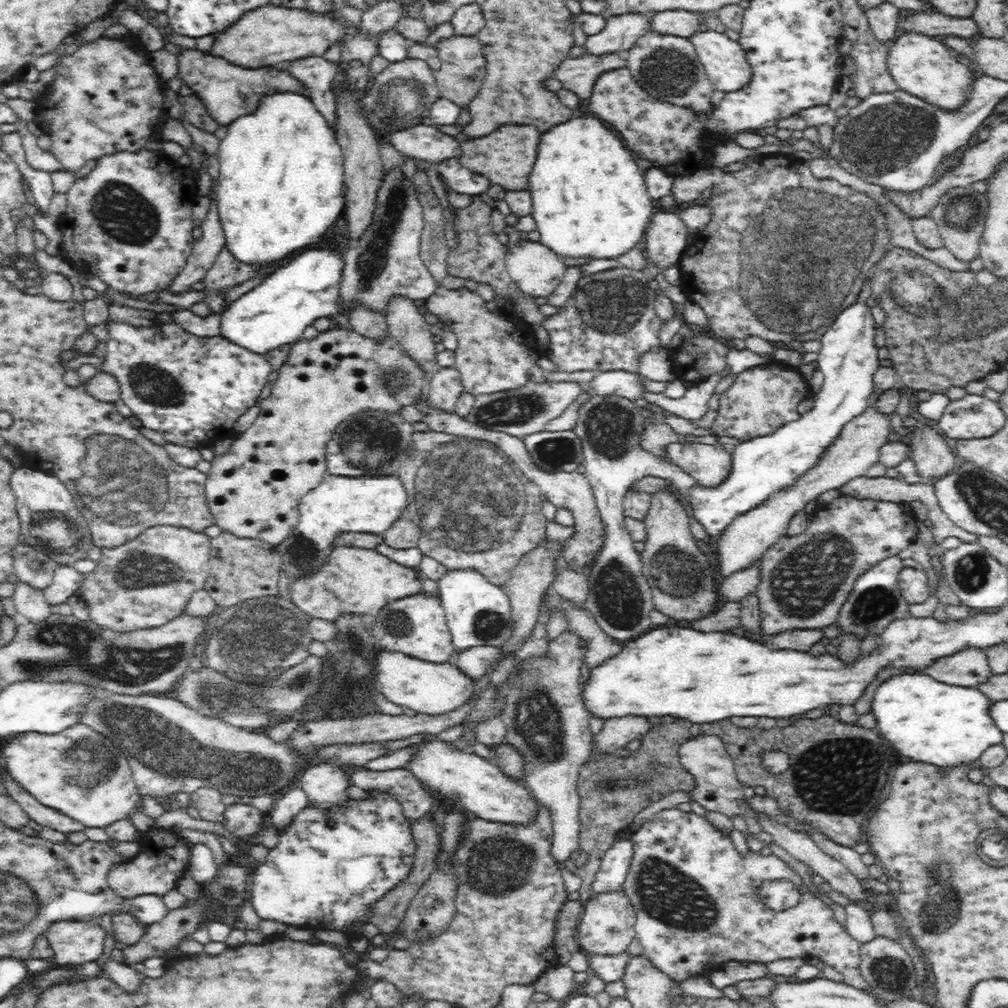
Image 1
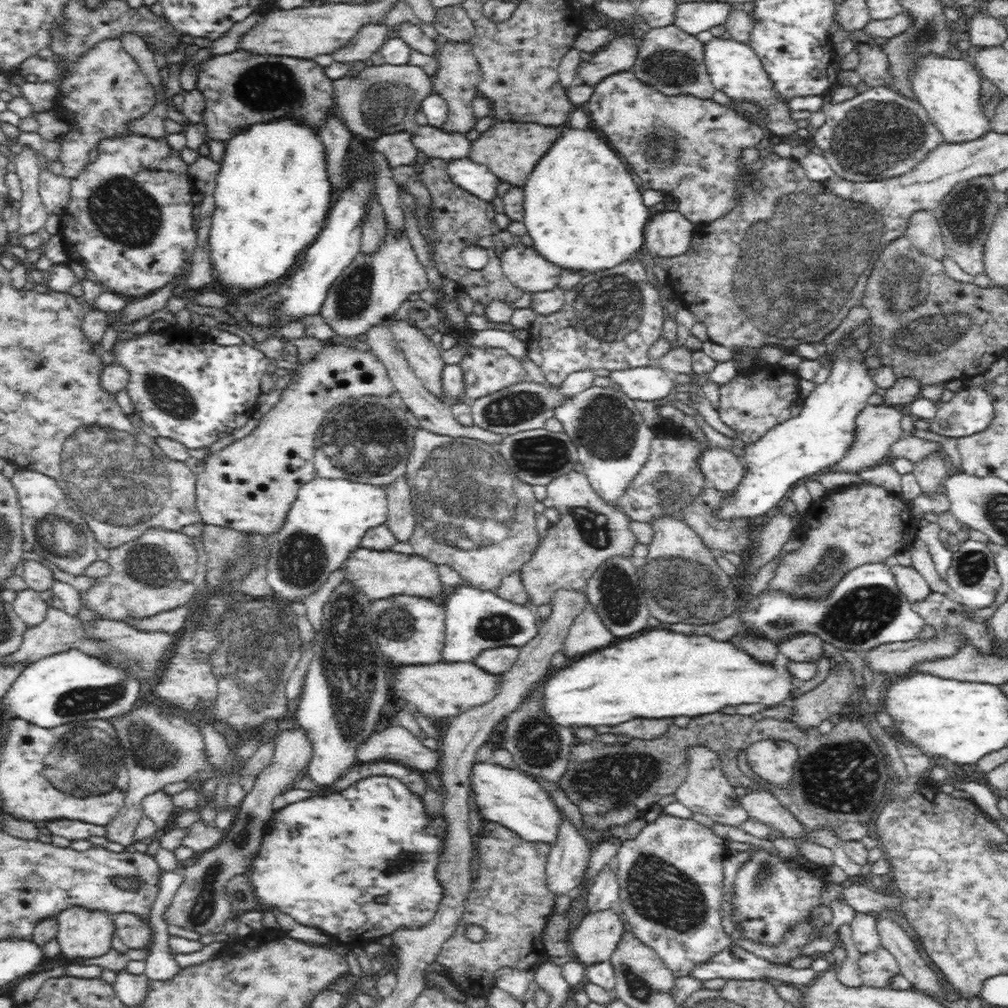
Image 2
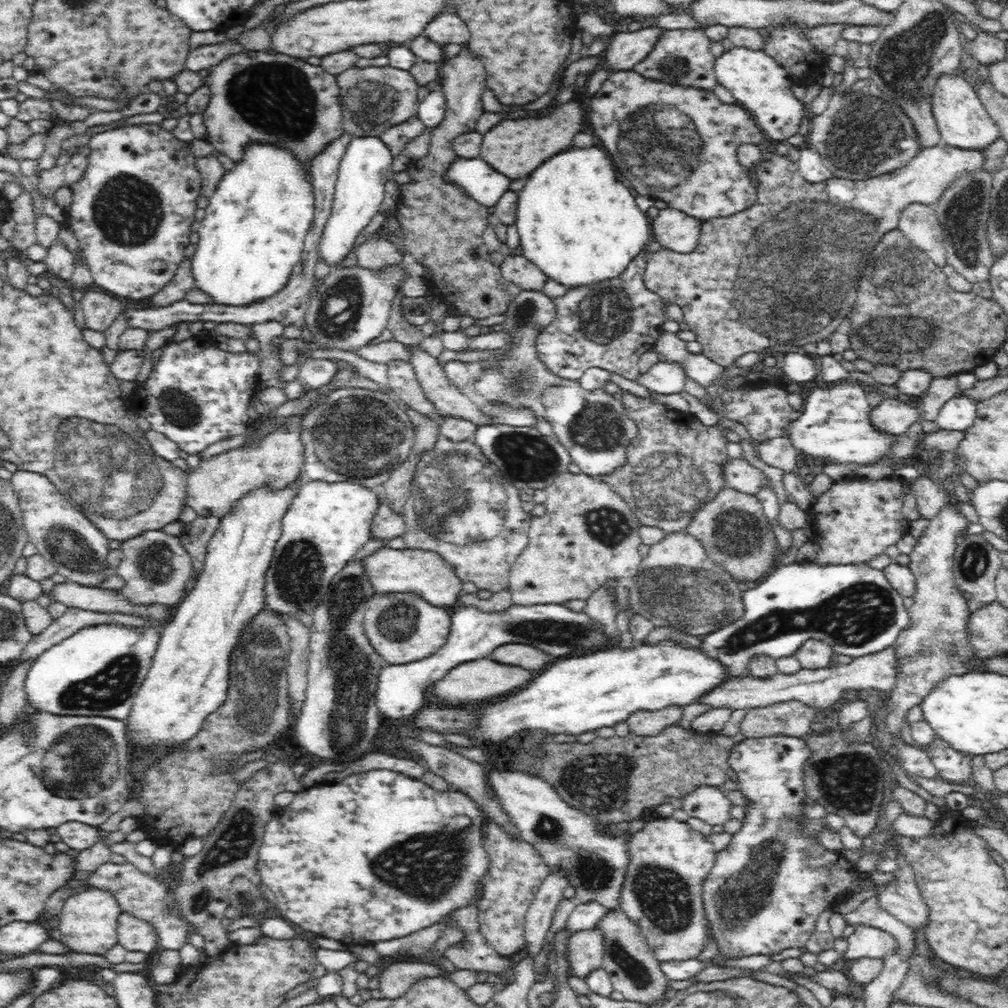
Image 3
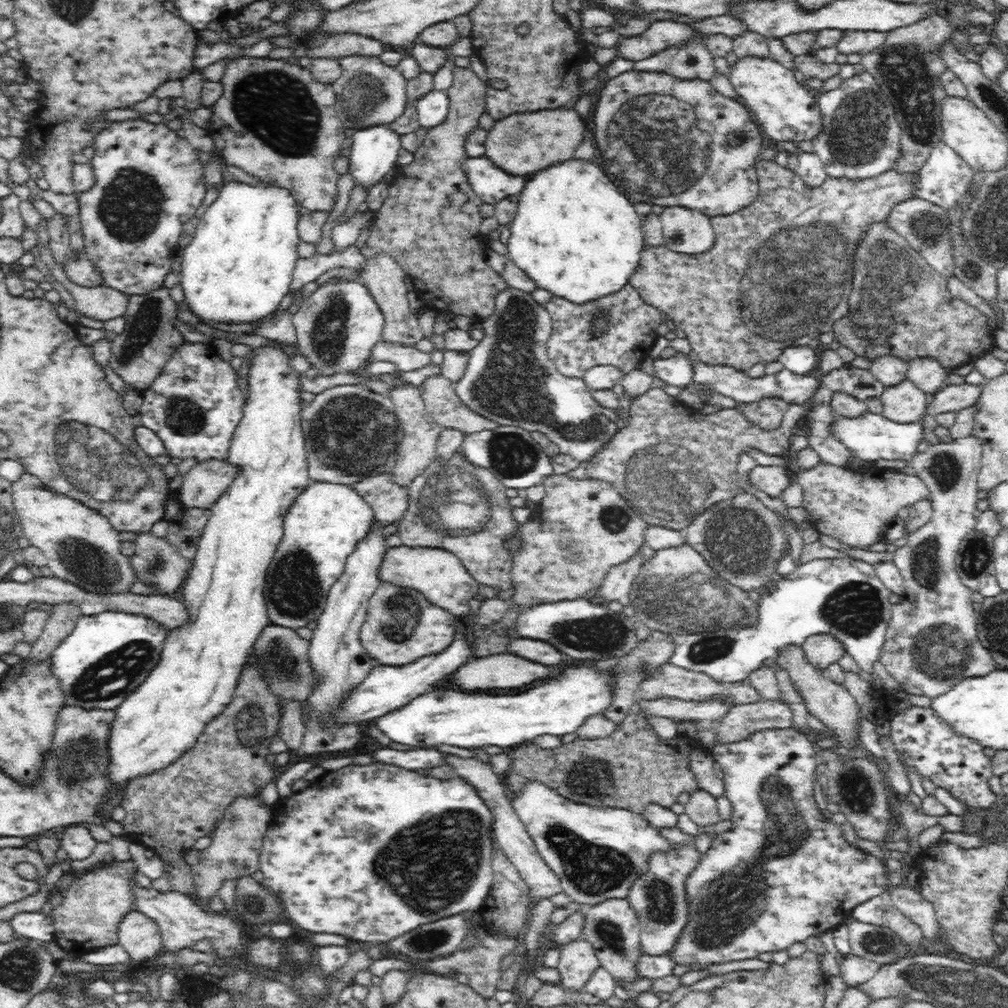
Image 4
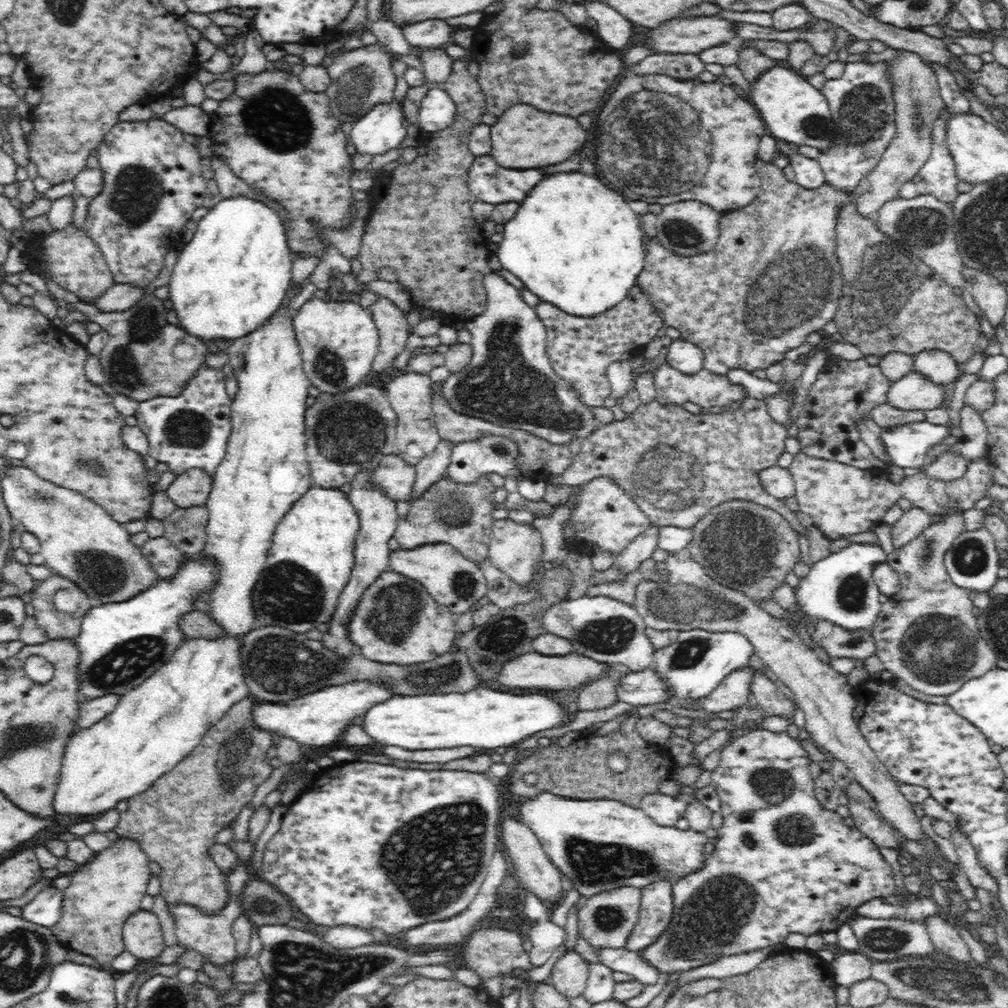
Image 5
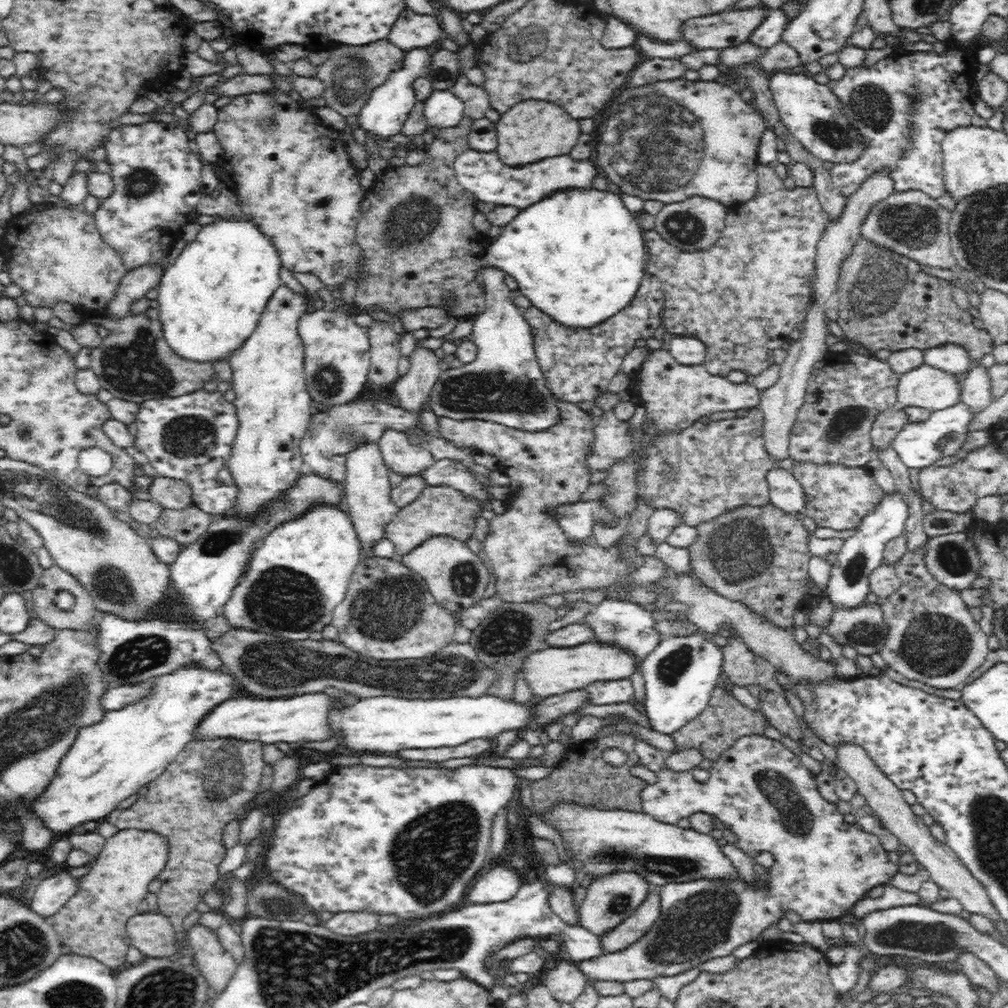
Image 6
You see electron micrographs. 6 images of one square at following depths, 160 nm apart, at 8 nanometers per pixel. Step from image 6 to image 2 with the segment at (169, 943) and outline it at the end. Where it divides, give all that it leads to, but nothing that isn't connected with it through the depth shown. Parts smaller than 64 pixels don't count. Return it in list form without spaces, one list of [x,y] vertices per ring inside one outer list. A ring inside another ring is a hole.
[[[122,913],[110,916],[115,926],[114,934],[122,940],[127,948],[148,949],[152,929],[148,921],[138,915]]]

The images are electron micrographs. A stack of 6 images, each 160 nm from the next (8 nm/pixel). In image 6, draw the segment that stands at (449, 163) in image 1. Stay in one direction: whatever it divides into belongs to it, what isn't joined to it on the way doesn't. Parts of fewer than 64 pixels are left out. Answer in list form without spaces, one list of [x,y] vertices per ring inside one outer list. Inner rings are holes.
[[[468,149],[464,154],[458,156],[453,163],[458,182],[470,191],[477,200],[482,202],[493,202],[495,205],[511,206],[518,209],[526,208],[538,202],[547,193],[555,189],[576,187],[589,189],[592,187],[592,180],[600,175],[593,167],[592,161],[572,162],[568,156],[556,156],[548,158],[536,164],[528,164],[522,168],[508,168],[500,162],[496,151],[476,152]]]

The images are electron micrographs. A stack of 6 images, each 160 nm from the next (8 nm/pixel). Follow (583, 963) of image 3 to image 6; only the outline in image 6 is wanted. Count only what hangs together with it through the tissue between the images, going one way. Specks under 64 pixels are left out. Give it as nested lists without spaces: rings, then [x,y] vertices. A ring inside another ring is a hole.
[[[560,960],[548,973],[544,984],[558,1002],[573,1003],[584,990],[588,975],[576,962]]]

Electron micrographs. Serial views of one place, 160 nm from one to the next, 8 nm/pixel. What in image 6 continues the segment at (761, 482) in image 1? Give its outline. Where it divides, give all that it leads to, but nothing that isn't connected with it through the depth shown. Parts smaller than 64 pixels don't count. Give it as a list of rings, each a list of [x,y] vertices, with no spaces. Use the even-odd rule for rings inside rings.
[[[959,403],[931,413],[928,420],[905,424],[904,428],[892,439],[890,445],[908,468],[923,469],[934,464],[938,459],[954,455],[962,448],[968,434],[966,427],[972,418],[973,415],[968,408]]]

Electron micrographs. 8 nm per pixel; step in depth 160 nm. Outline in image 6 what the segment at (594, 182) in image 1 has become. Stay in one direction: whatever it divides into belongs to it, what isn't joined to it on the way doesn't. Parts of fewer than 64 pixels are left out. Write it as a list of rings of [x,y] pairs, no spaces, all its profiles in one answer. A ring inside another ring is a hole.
[[[593,186],[589,189],[579,189],[576,187],[555,189],[551,193],[547,193],[546,196],[543,196],[538,202],[520,209],[520,212],[503,227],[504,230],[502,230],[498,238],[487,241],[488,247],[483,258],[490,268],[500,270],[505,275],[516,279],[516,283],[519,285],[518,290],[528,299],[528,302],[532,306],[536,306],[548,313],[559,324],[566,324],[573,328],[590,328],[590,326],[595,326],[604,322],[604,320],[608,320],[608,318],[618,314],[622,308],[630,304],[630,300],[634,300],[634,296],[636,296],[636,292],[646,274],[647,250],[644,230],[636,221],[636,215],[630,209],[626,208],[620,195],[610,191],[603,192],[602,190],[594,189]]]

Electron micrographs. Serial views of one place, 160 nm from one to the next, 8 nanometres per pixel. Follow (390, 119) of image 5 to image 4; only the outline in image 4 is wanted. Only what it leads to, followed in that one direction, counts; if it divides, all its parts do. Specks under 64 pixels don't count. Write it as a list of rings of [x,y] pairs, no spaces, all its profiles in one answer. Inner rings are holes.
[[[387,125],[358,130],[352,135],[352,145],[345,152],[350,160],[348,172],[352,182],[366,190],[366,194],[395,170],[400,136]]]

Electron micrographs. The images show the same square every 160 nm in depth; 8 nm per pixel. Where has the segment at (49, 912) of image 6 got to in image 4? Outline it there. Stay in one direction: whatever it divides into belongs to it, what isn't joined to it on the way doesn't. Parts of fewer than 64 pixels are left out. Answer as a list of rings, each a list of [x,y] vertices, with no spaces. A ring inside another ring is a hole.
[[[41,911],[15,914],[10,919],[10,926],[19,937],[46,944],[55,940],[53,919]]]

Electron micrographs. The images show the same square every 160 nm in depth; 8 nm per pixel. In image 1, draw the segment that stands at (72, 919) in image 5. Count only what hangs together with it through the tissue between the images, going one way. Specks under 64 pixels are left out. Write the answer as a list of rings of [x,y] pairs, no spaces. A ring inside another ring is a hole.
[[[64,920],[52,923],[44,935],[54,953],[54,966],[74,966],[102,956],[107,931],[98,921]]]

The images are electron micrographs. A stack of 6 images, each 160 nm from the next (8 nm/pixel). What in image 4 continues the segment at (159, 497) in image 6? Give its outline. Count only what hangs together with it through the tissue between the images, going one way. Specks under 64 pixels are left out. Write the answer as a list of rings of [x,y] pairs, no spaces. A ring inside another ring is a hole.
[[[208,459],[196,463],[183,477],[179,502],[188,508],[208,510],[241,476],[242,465],[228,459]]]

